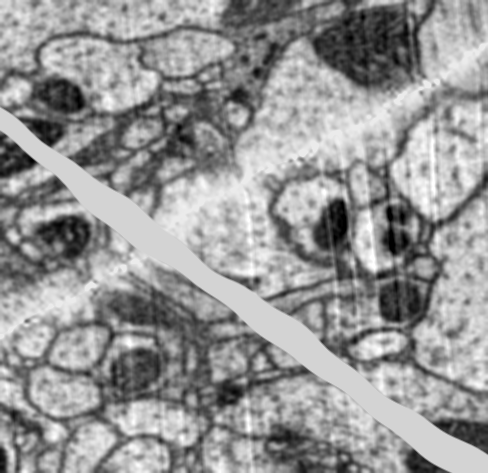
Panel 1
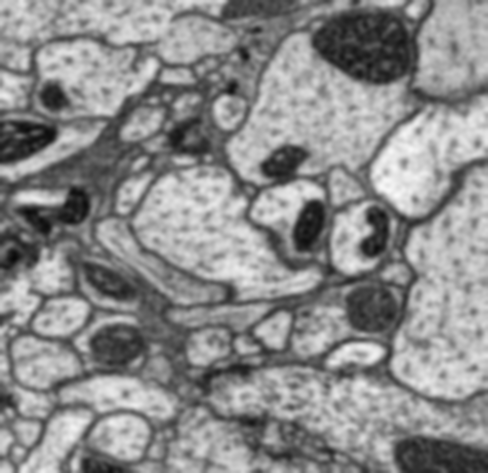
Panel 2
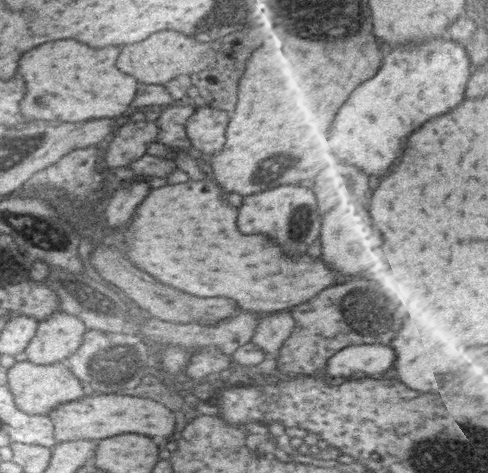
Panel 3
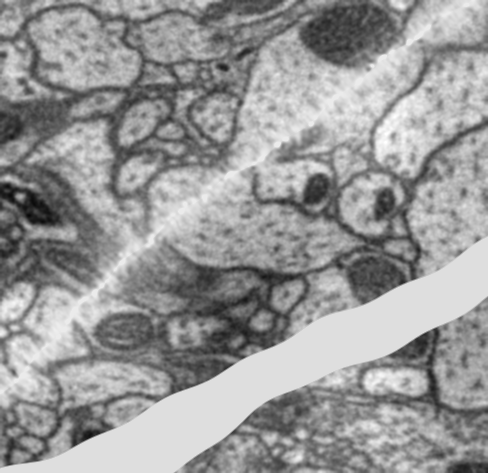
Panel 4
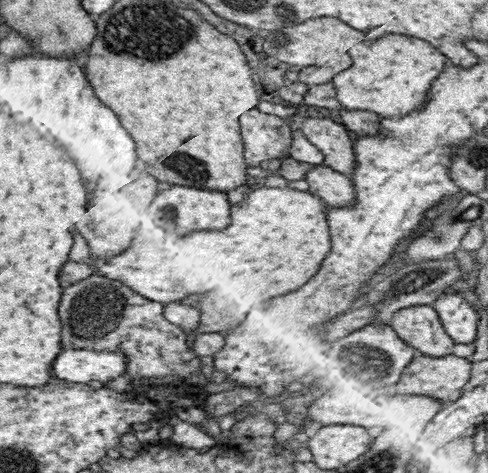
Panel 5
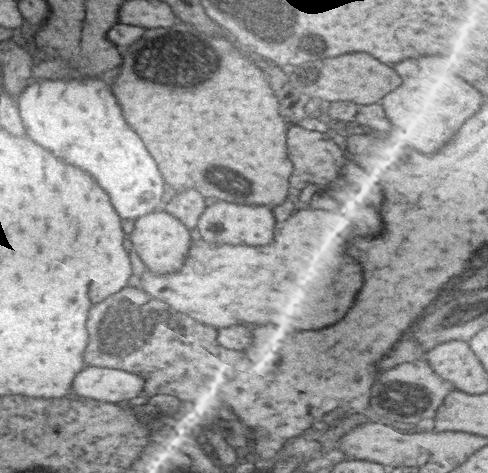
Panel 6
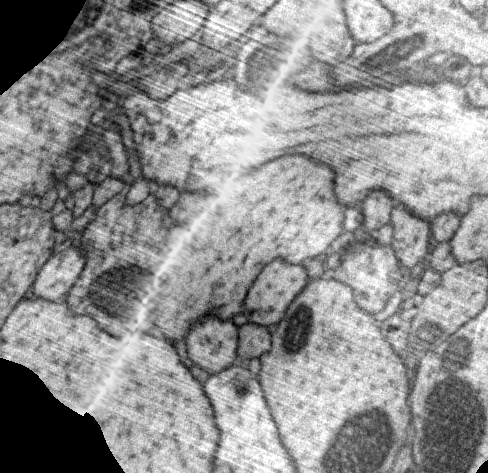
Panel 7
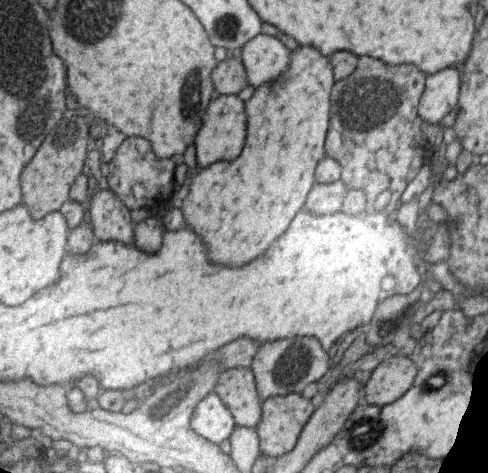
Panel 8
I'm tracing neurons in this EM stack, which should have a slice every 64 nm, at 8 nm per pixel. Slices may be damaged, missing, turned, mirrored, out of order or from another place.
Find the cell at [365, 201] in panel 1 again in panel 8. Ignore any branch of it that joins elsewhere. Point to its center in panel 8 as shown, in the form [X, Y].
[230, 77]

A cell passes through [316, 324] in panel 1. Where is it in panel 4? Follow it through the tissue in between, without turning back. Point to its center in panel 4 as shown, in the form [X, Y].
[283, 297]

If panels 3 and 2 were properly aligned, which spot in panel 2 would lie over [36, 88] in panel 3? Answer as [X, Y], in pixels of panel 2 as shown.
[51, 81]

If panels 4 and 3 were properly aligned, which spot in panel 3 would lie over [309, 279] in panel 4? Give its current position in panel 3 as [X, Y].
[298, 312]

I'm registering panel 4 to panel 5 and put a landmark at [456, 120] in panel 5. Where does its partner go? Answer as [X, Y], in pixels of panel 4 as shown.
[16, 90]

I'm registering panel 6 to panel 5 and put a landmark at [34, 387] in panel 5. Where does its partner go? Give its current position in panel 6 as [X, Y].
[61, 401]

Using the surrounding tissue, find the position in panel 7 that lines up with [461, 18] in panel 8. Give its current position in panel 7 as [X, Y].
[9, 344]

